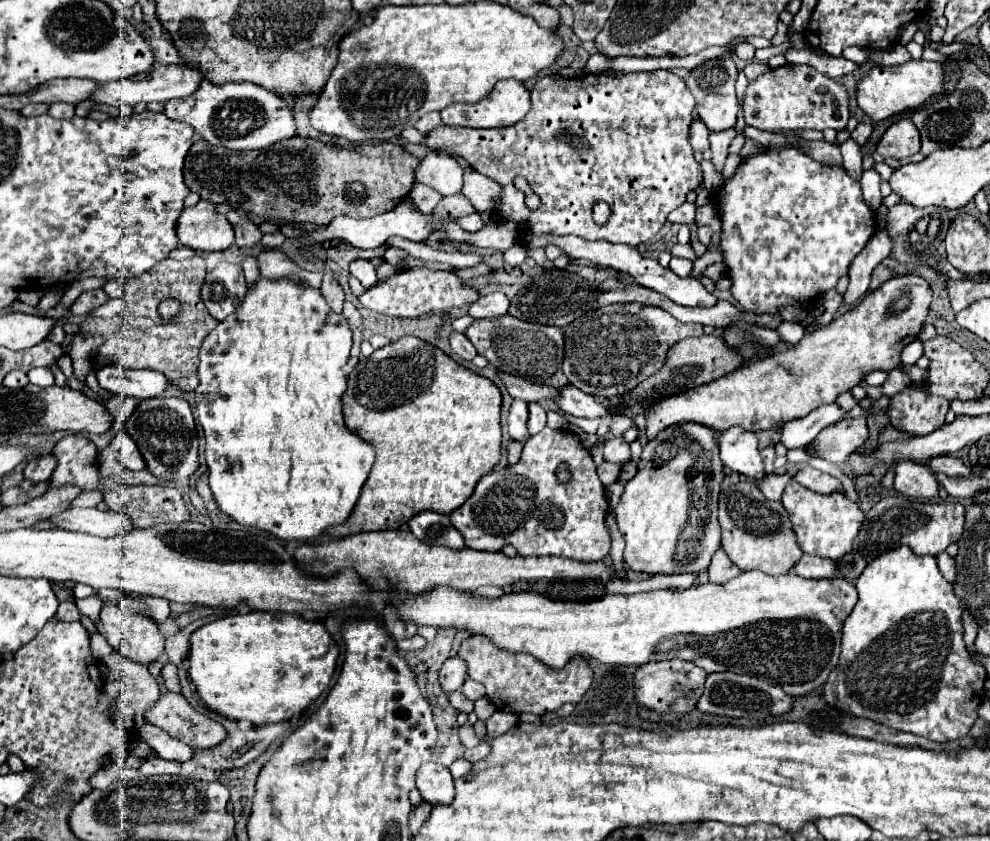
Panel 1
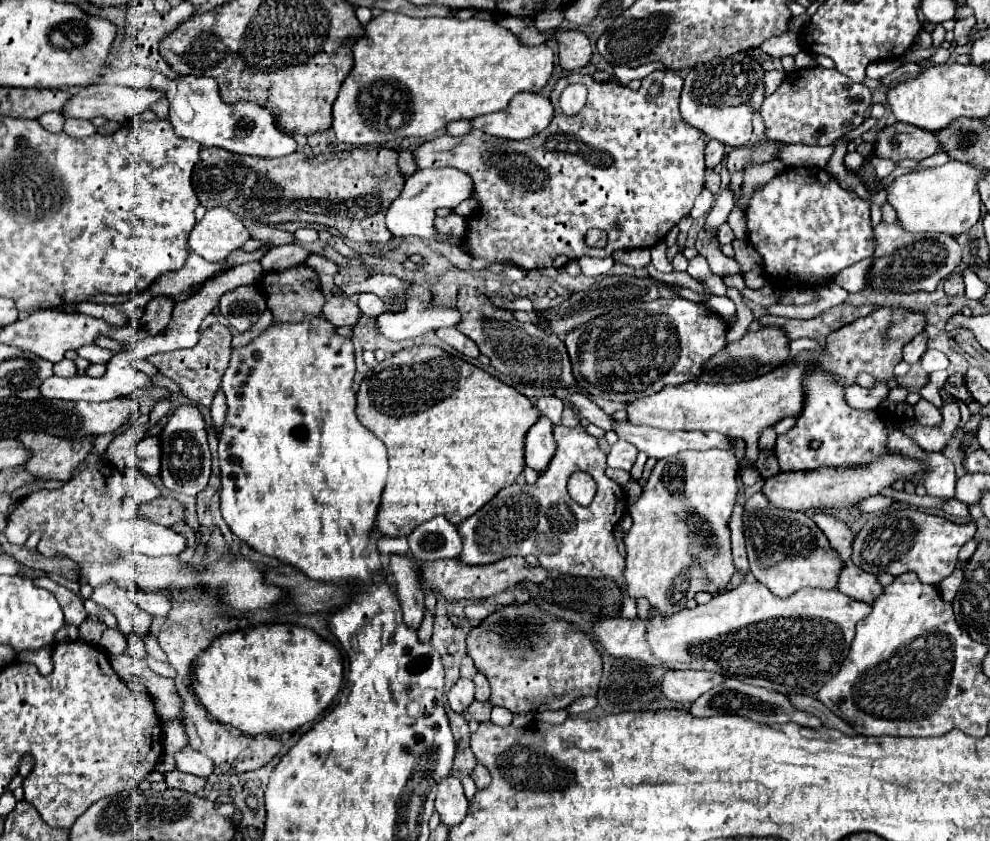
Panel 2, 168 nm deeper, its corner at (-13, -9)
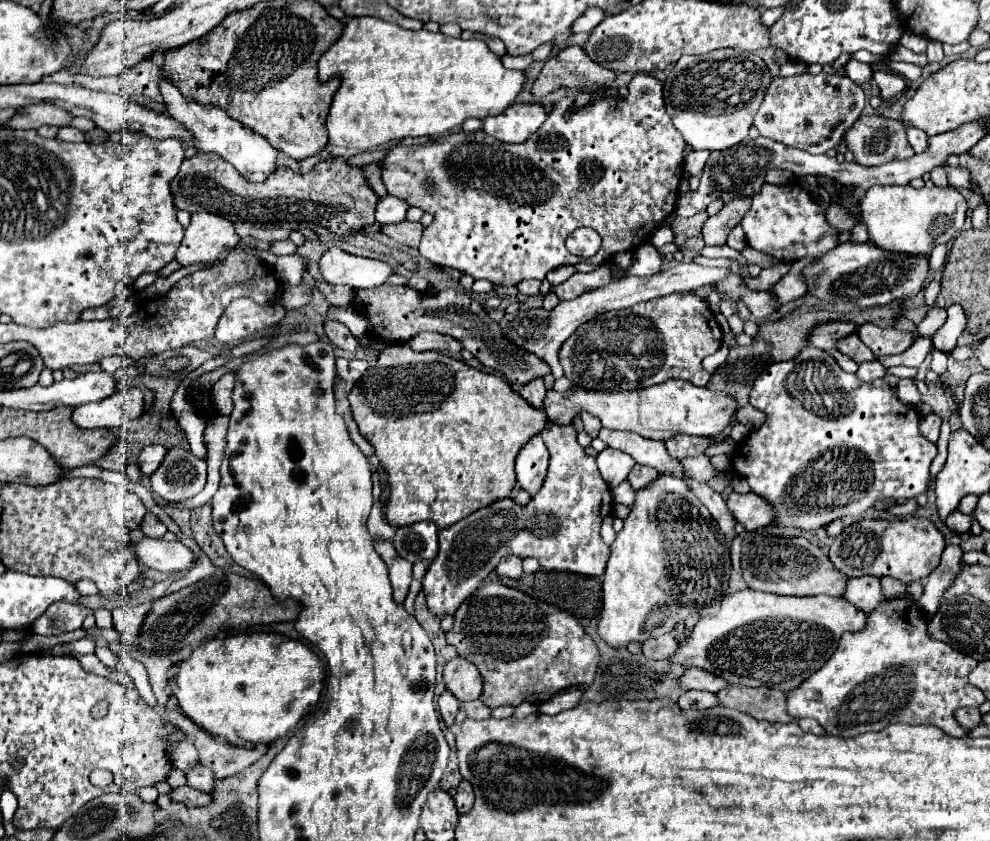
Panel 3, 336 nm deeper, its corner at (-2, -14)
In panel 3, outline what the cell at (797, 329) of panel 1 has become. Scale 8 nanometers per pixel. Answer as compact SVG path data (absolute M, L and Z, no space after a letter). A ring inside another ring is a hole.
M806 346L800 356L770 364L754 380L748 402L764 412L766 420L736 446L732 470L742 474L752 492L768 502L776 526L818 530L836 518L860 516L878 500L908 500L926 492L936 444L920 434L918 408L904 404L884 378L860 384L856 374L844 372L828 352Z

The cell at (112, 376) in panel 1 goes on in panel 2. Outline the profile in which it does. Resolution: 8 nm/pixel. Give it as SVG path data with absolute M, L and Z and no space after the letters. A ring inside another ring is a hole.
M119 351L107 365L107 373L99 379L93 379L89 375L75 375L75 377L69 377L69 379L63 379L63 377L49 377L41 383L39 391L43 397L47 399L67 399L67 401L79 401L79 399L85 399L85 401L111 401L111 399L117 399L117 397L129 397L133 395L137 389L149 389L151 385L151 379L133 369L129 359L125 359L125 351Z

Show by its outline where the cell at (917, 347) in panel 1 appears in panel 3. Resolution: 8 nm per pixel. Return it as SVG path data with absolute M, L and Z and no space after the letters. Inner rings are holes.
M934 350L934 352L932 352L930 370L934 370L936 374L944 374L944 372L946 372L946 362L948 362L948 354L942 352L942 350Z

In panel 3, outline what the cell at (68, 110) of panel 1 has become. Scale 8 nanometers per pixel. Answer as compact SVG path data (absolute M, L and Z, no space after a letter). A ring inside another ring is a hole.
M68 126L60 128L58 138L60 138L60 140L66 140L66 142L84 142L84 134L82 134L80 130L76 130L76 128L68 128Z

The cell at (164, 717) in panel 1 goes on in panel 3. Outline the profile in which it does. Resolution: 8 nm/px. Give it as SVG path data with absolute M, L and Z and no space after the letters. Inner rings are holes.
M72 654L72 656L76 656L76 660L80 662L80 666L86 672L92 672L92 674L98 674L98 676L110 674L110 670L96 658L96 654Z

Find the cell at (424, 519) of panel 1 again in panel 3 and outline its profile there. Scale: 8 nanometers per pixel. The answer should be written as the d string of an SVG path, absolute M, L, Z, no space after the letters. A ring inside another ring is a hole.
M416 522L410 526L400 526L394 536L396 552L408 560L434 560L438 554L438 528L434 522Z

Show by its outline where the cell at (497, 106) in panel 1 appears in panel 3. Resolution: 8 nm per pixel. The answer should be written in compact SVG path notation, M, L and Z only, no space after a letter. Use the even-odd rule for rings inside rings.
M512 104L502 114L484 120L484 132L496 140L508 144L520 144L528 140L546 122L546 110L542 104Z

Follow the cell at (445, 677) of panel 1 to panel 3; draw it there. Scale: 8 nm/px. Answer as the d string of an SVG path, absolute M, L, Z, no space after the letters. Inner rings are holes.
M448 690L442 692L442 696L438 698L438 706L440 706L440 714L442 714L442 720L448 728L452 728L454 724L454 718L456 718L456 712L458 712L458 700L454 694L450 694Z

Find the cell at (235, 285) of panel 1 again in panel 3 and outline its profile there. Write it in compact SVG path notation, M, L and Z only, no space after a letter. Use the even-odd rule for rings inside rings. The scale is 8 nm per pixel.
M238 298L224 310L216 326L216 340L220 344L250 340L280 322L285 314L286 310L279 302L260 305L250 298Z

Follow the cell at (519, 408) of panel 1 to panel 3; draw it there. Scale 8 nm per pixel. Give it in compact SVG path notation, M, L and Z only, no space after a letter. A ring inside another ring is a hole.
M534 436L518 454L516 458L516 478L518 486L526 490L530 496L534 496L544 478L548 468L548 450L540 436Z

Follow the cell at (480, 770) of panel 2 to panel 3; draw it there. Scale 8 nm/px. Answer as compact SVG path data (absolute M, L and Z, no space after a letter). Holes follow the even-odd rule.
M462 780L456 790L458 790L458 792L456 792L456 796L454 796L454 802L456 802L458 812L464 814L464 812L468 812L468 810L472 808L472 804L474 804L474 792L472 792L470 782L466 782L466 780Z

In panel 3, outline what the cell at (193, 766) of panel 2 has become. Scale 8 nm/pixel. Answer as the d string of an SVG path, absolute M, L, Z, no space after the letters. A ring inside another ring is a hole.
M202 764L194 766L192 770L186 772L186 778L188 778L188 786L200 790L200 792L208 792L212 794L214 792L214 786L216 786L216 778L212 776L212 770L210 768L204 768Z

